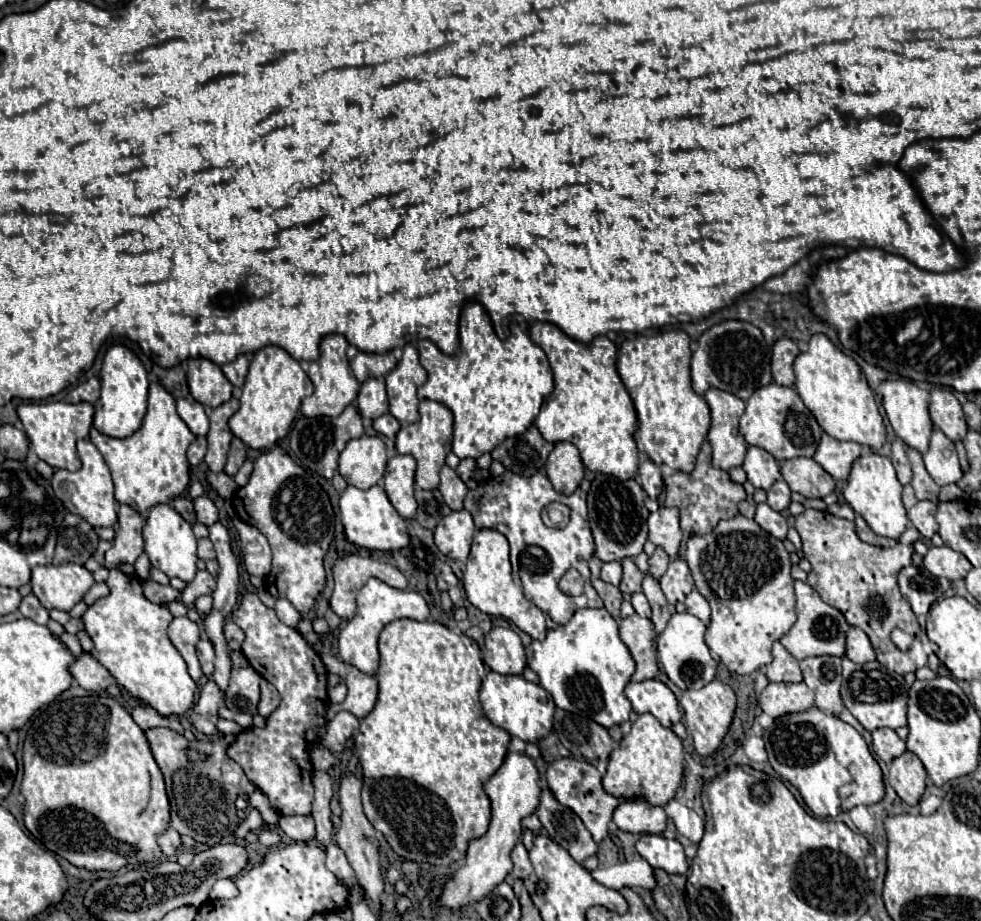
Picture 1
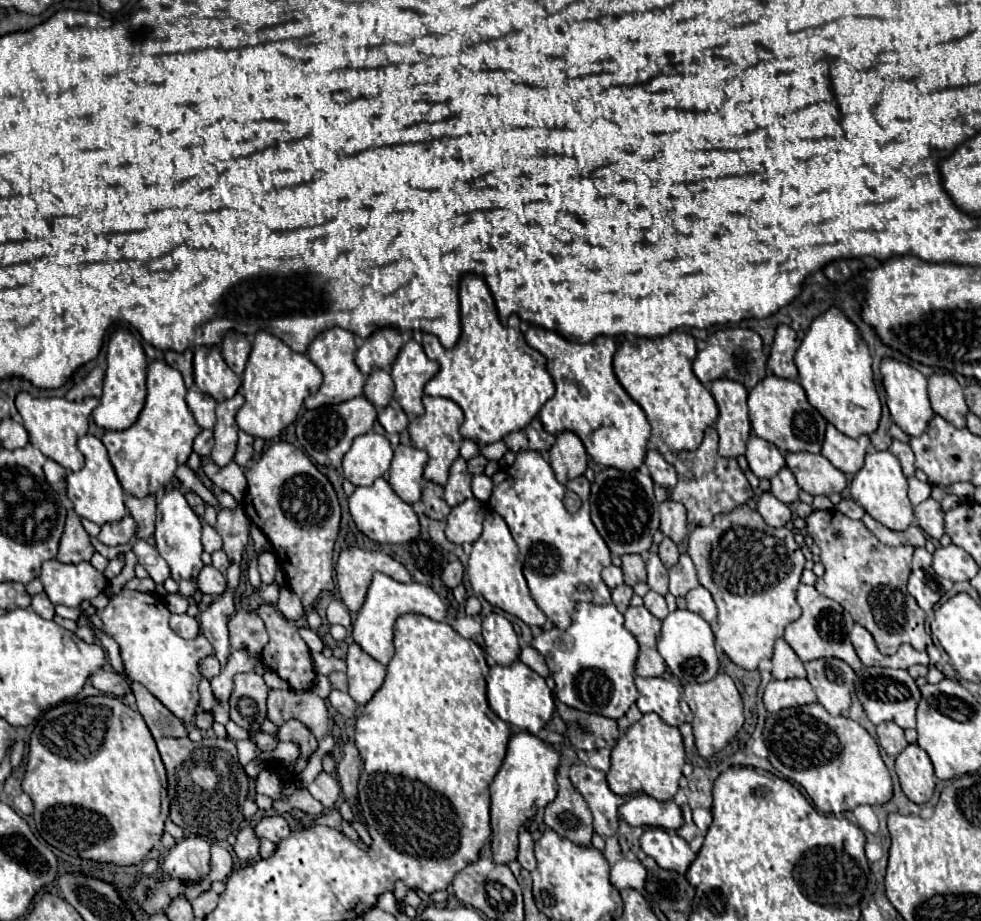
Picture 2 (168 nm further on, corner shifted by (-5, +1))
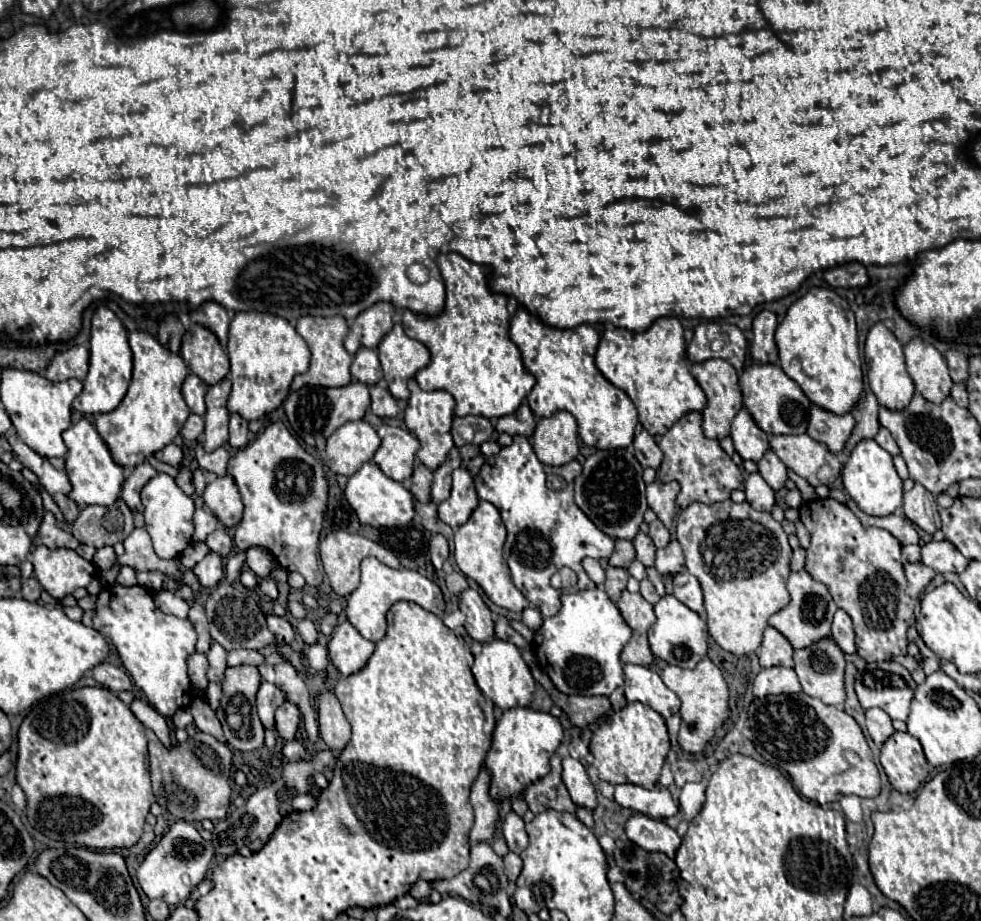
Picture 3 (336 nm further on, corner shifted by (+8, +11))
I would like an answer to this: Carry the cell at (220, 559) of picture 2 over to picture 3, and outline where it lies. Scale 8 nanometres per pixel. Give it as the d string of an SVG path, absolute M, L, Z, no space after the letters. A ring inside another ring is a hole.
M223 527L215 529L215 531L205 539L205 543L207 543L209 551L219 553L221 557L227 557L227 555L229 555L229 551L231 551L231 547L233 547L233 539L231 539L229 531L227 531L227 529L223 529Z

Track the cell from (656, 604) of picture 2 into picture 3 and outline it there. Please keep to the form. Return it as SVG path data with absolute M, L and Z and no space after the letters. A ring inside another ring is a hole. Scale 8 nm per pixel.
M643 579L643 581L641 581L641 591L639 591L639 593L641 593L643 599L649 601L651 605L655 605L655 603L659 601L659 595L655 593L655 587L653 587L653 583L651 583L649 579Z

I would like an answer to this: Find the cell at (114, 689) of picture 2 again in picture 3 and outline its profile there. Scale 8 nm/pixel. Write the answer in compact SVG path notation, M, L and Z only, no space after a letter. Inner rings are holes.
M99 663L97 667L91 669L91 673L93 673L93 679L97 683L101 683L107 689L111 689L113 693L123 691L123 689L131 691L131 679L129 679L129 675L123 669L111 665L111 663Z

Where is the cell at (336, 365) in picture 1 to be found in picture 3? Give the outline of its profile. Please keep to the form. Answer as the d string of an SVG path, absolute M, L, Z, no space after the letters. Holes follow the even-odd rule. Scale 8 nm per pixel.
M339 315L335 317L301 317L297 321L297 333L305 339L311 351L311 365L303 375L297 375L291 383L291 389L301 389L303 385L319 385L319 387L343 387L351 383L351 361L353 357L343 349L343 339L347 335L347 321Z

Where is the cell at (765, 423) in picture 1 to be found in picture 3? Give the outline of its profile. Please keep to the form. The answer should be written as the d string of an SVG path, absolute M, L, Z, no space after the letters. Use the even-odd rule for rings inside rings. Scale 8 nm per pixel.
M753 363L739 377L743 405L747 413L753 417L757 427L761 427L769 435L801 435L809 425L809 409L811 403L799 389L799 385L785 375L785 371L777 365Z

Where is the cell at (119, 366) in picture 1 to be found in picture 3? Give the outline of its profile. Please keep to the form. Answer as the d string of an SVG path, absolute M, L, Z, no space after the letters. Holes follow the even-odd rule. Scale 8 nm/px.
M99 307L93 315L89 353L91 353L89 373L83 381L83 391L73 401L73 407L81 411L83 415L109 413L117 409L117 405L127 393L127 387L131 383L131 373L133 373L133 355L131 355L131 347L129 347L129 339L127 339L127 331L123 323L107 307Z

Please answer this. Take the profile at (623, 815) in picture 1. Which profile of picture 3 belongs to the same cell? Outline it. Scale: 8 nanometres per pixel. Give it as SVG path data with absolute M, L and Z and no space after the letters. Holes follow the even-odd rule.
M633 783L615 785L615 803L653 819L667 819L677 813L677 805L673 803L669 789L663 785L655 785L653 789L645 789Z

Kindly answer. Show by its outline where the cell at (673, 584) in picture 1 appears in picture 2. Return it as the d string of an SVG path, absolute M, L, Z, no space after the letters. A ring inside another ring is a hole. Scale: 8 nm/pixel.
M680 555L678 563L674 567L670 567L668 571L670 571L670 593L674 597L680 597L680 595L684 597L690 589L700 585L694 563L688 555Z

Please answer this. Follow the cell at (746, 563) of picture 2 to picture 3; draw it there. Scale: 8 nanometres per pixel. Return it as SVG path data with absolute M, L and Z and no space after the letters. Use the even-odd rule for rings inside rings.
M725 499L715 505L693 503L687 509L683 509L681 515L677 517L677 541L683 547L687 571L695 575L701 583L709 635L715 639L719 647L723 647L733 655L753 653L761 645L767 619L791 601L789 591L785 587L785 579L791 573L789 561L793 551L789 547L787 533L783 531L781 523L775 521L771 513L751 509L747 501L733 503L731 499Z

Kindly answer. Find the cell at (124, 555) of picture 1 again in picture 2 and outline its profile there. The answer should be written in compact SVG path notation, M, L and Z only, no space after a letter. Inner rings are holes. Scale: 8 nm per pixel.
M126 495L126 507L138 525L138 537L148 539L154 533L156 521L156 495L146 495L142 499Z

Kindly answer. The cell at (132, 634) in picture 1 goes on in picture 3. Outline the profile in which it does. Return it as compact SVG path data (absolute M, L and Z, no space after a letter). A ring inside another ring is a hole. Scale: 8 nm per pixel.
M113 583L97 597L93 627L111 639L133 683L163 717L173 717L185 703L189 705L191 683L187 677L187 657L195 651L197 641L189 619L159 613L153 607L153 595L141 585L123 587Z

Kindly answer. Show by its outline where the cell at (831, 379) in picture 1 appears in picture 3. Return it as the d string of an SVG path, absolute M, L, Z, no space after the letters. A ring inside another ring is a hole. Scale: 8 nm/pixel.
M813 287L797 299L775 331L781 369L803 389L807 399L835 415L849 413L863 391L855 315L849 303L831 289Z

